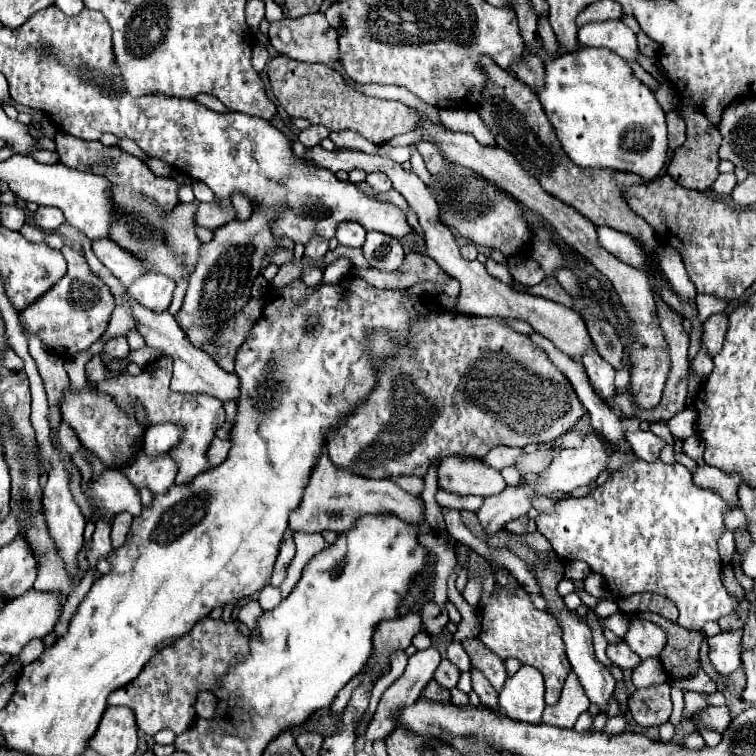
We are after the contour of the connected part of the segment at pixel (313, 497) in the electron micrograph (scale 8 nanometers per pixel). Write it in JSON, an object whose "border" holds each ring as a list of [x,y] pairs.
{"border":[[[326,454],[320,456],[310,482],[304,488],[304,498],[300,502],[300,508],[290,514],[290,530],[302,532],[302,534],[314,534],[324,530],[334,532],[346,532],[352,528],[352,524],[364,516],[364,514],[382,514],[390,512],[400,516],[402,520],[414,522],[414,524],[426,524],[422,500],[404,492],[396,482],[384,478],[384,480],[372,480],[364,476],[356,476],[344,468],[338,468],[330,462]]]}

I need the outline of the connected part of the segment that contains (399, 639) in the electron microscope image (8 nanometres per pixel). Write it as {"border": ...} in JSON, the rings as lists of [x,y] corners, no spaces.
{"border":[[[410,612],[396,620],[386,620],[376,628],[374,634],[374,656],[366,666],[368,670],[378,670],[384,666],[390,666],[390,652],[394,650],[406,650],[412,642],[412,638],[422,630],[420,614]]]}

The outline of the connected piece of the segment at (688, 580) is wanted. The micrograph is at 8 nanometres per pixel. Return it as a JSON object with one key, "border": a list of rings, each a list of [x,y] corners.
{"border":[[[634,456],[632,462],[622,464],[622,468],[612,472],[594,492],[580,498],[568,496],[556,504],[552,514],[540,514],[536,526],[562,560],[584,560],[592,572],[606,580],[608,590],[616,598],[628,598],[636,592],[660,592],[678,606],[680,626],[702,630],[706,622],[730,614],[738,604],[720,580],[722,562],[718,540],[726,532],[724,516],[730,510],[732,506],[716,490],[694,486],[688,468],[682,464],[666,464],[660,458],[644,462]]]}

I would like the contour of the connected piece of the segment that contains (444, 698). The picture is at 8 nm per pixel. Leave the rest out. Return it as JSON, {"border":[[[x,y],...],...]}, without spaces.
{"border":[[[432,680],[426,688],[424,688],[424,698],[428,700],[438,700],[438,702],[450,702],[450,692],[446,688],[442,688],[436,680]]]}

